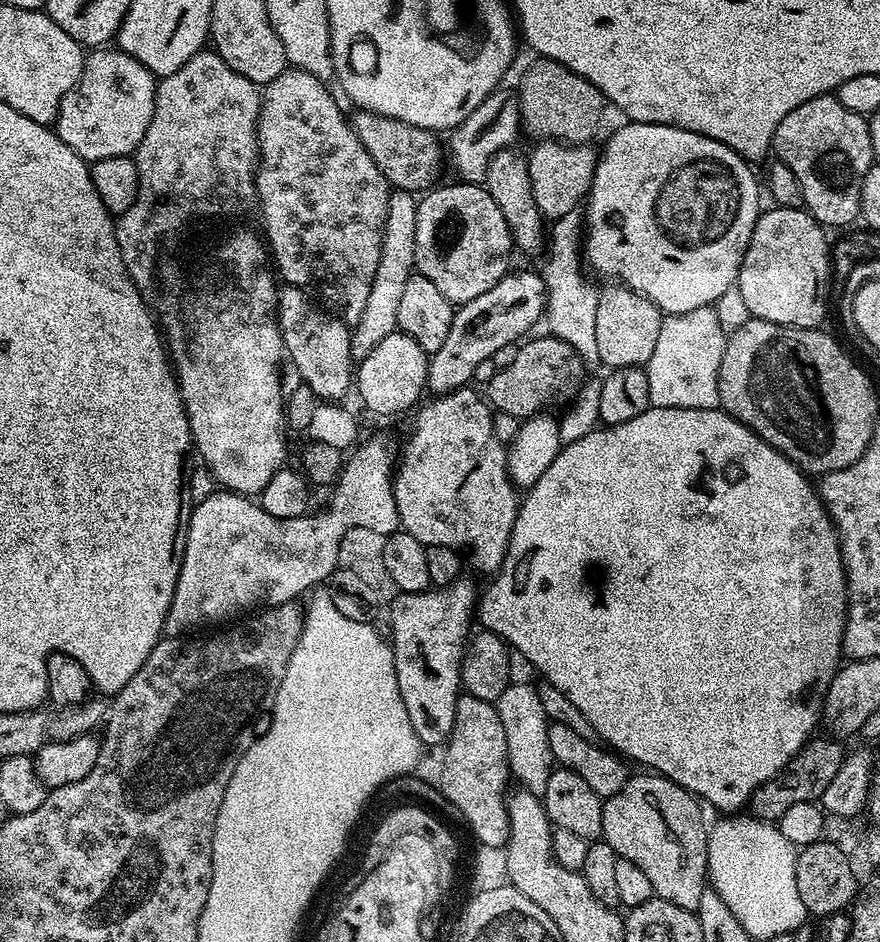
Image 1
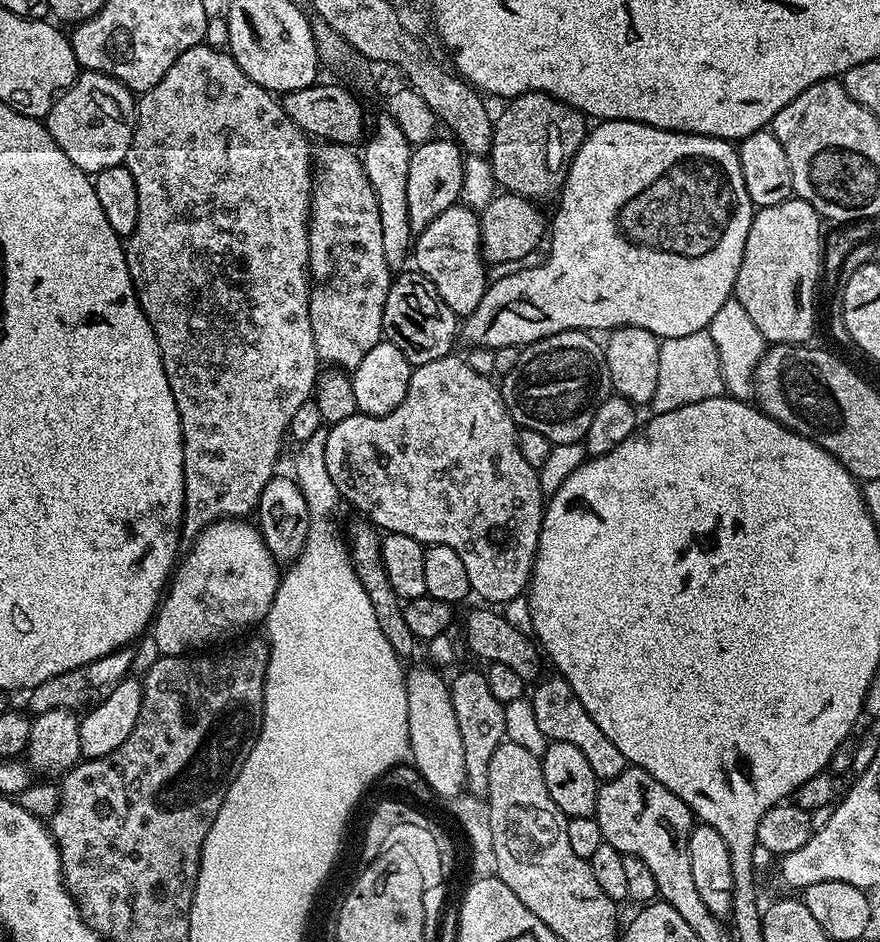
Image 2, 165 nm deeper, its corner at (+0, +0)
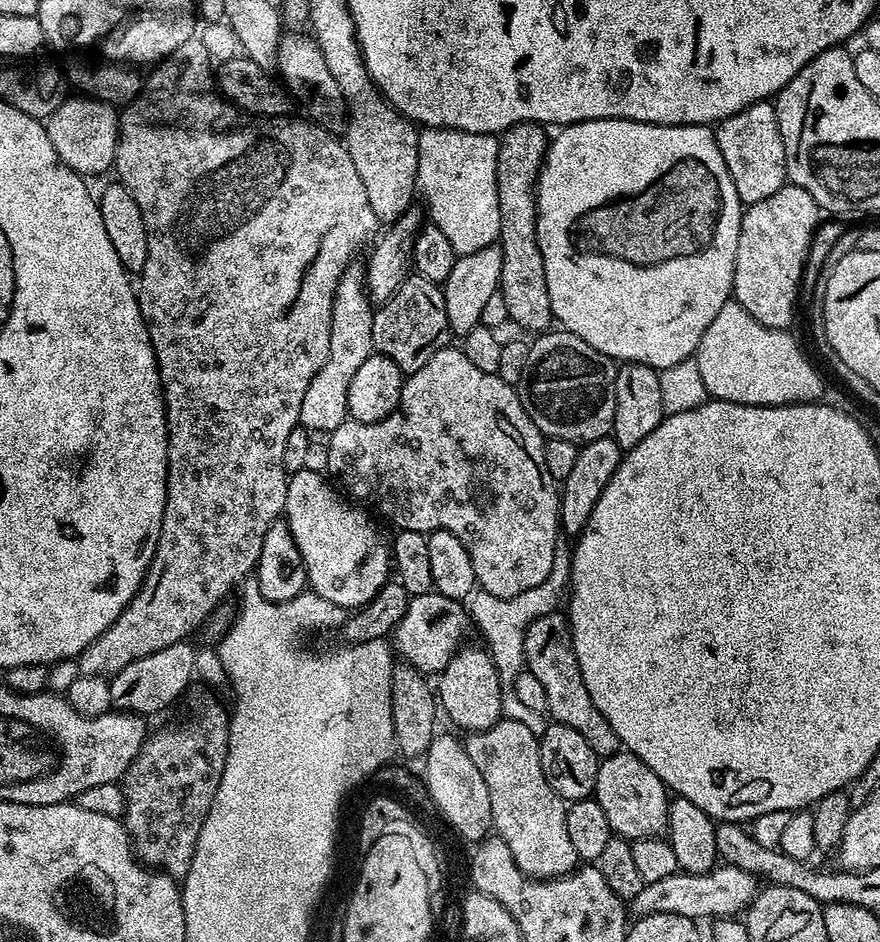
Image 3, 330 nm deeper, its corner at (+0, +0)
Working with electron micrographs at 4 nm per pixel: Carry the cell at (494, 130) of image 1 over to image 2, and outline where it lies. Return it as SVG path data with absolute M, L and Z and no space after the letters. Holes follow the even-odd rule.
M433 138L424 144L415 145L412 149L410 170L406 173L406 211L410 216L410 230L413 234L419 234L422 230L426 230L426 226L430 222L434 222L434 218L438 218L438 214L442 214L442 210L453 208L461 199L460 190L463 184L465 157L455 139L447 139Z

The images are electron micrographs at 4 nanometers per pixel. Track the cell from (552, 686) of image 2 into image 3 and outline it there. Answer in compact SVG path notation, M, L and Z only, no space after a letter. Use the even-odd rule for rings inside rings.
M557 610L550 614L543 614L529 623L525 634L524 663L526 669L534 674L539 682L542 682L542 687L546 690L546 712L555 723L565 724L578 730L578 734L582 734L582 738L586 738L590 750L594 750L594 754L598 757L612 756L621 751L622 745L618 734L614 734L614 729L611 728L610 722L606 722L602 710L598 710L598 706L594 706L594 701L591 700L590 693L586 690L586 682L582 682L582 670L578 670L578 658L574 654L572 631L568 629L568 618L563 611Z

